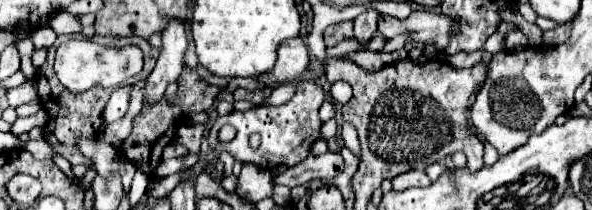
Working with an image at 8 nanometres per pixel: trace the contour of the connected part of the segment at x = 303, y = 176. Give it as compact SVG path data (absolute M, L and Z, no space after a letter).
M327 152L323 156L307 156L303 162L277 174L273 178L273 184L283 184L293 188L315 178L331 180L333 176L341 174L341 170L343 170L343 158L337 152Z

